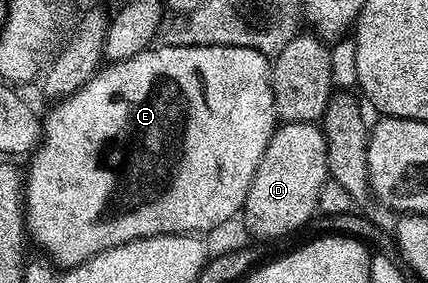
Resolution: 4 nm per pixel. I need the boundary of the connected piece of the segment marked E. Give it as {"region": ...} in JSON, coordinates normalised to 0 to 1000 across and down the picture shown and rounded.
{"region":[[[379,152],[290,216],[243,226],[182,322],[131,353],[110,413],[105,399],[98,417],[96,509],[70,544],[72,587],[58,597],[58,809],[70,848],[75,837],[131,940],[164,943],[199,929],[248,880],[318,852],[322,837],[362,837],[371,823],[474,830],[512,788],[551,763],[568,735],[591,647],[591,618],[647,452],[633,237],[636,219],[624,194],[582,166],[395,163]]]}

